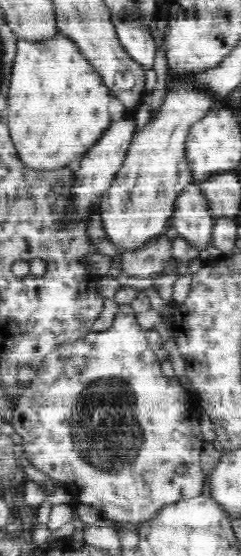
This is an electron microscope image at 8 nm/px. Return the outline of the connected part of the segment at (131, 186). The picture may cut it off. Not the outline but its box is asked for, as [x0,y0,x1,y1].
[97,84,213,257]

